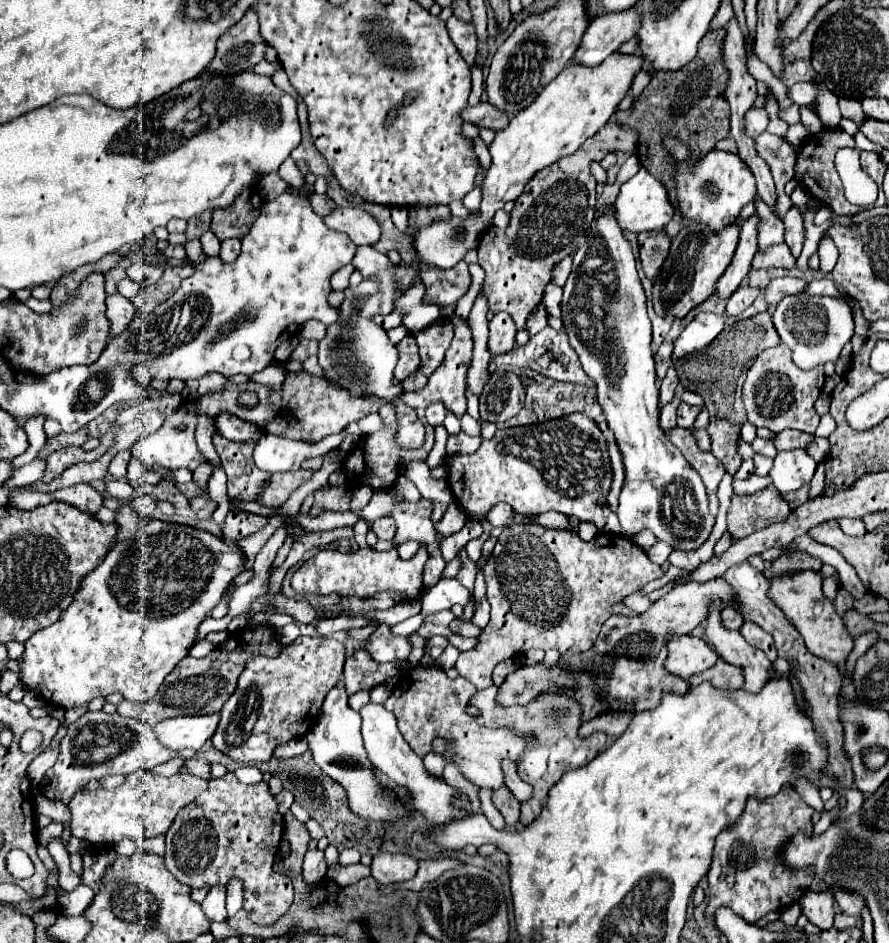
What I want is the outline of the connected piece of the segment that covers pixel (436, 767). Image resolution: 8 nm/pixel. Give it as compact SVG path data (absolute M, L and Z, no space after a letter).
M434 753L424 755L424 767L426 767L426 771L428 771L428 773L432 773L432 775L440 777L440 775L442 775L442 771L444 771L444 765L446 765L444 757L434 755Z

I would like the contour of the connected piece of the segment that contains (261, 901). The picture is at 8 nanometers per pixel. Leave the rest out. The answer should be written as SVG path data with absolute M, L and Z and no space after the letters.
M228 771L220 779L210 779L208 789L176 815L172 827L166 833L166 855L164 863L168 871L180 881L190 887L214 887L226 885L232 875L244 881L244 909L248 911L254 923L274 923L286 909L292 905L294 889L288 875L274 873L274 857L278 853L280 841L284 835L284 817L278 813L278 801L270 791L266 781L246 785L240 783L238 777Z

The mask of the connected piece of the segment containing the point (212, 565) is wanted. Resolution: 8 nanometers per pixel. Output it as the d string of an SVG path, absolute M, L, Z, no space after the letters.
M150 519L130 539L116 543L104 561L80 581L70 607L54 625L24 643L24 655L16 659L20 683L40 693L46 703L62 709L86 705L110 693L122 693L124 699L138 703L152 699L164 677L188 655L196 643L200 623L220 603L232 579L244 571L244 565L246 555L238 543L190 525Z

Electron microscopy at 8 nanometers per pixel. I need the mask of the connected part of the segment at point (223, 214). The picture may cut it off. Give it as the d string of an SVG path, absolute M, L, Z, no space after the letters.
M250 187L234 199L232 205L224 209L214 209L210 231L220 239L242 239L252 223L258 219L262 207L262 195L258 189Z

